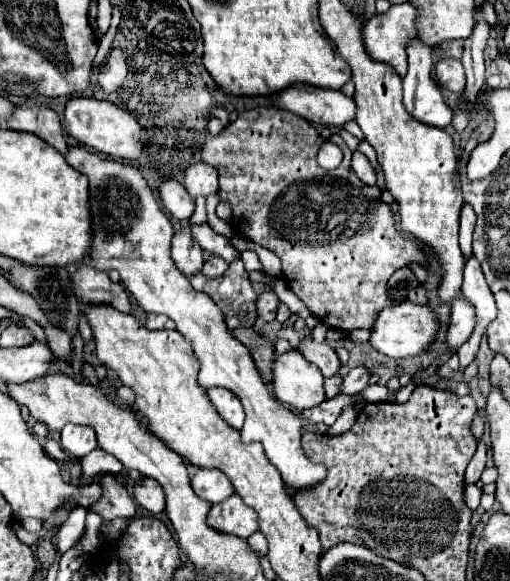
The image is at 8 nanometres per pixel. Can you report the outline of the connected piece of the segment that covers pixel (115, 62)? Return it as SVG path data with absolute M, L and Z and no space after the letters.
M114 49L108 55L108 59L100 65L98 85L102 87L104 93L116 93L122 87L126 73L128 73L128 65L124 59L124 53L120 49Z

